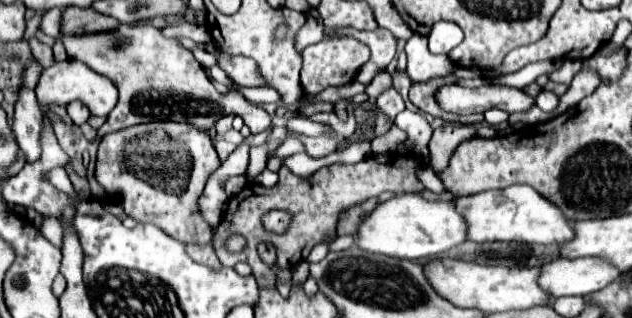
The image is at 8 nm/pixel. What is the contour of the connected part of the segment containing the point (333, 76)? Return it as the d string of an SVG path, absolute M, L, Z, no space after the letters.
M325 34L325 38L319 44L303 50L301 86L303 86L305 96L315 96L327 86L343 86L351 82L367 60L369 60L369 48L365 44L357 42L355 38L329 38Z

